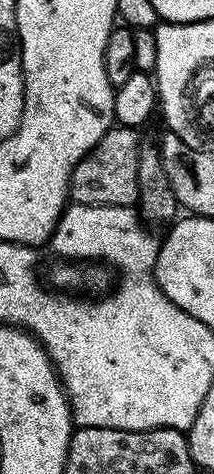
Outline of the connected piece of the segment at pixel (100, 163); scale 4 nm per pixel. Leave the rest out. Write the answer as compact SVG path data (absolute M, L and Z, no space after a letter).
M113 127L108 130L106 135L102 135L102 139L99 141L94 148L89 151L89 153L84 156L82 160L74 167L72 172L72 178L68 184L68 192L70 194L71 200L78 204L88 204L88 205L123 205L123 206L135 206L138 202L138 159L140 158L140 146L142 144L141 138L136 138L138 136L137 130L125 129L123 127Z

